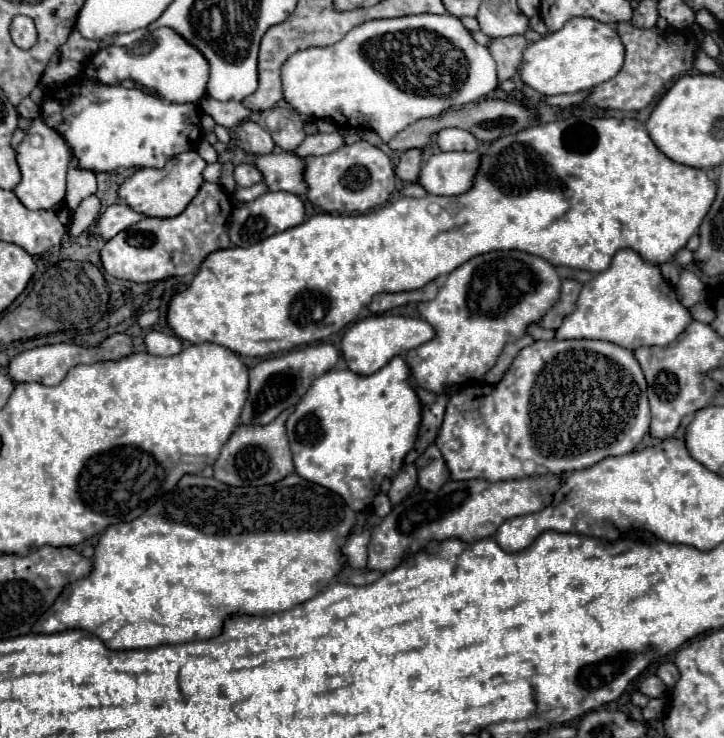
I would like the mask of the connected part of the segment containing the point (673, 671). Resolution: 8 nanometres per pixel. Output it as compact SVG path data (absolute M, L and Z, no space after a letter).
M662 663L658 669L656 669L656 675L666 683L666 687L674 687L674 683L678 681L678 669L674 663Z

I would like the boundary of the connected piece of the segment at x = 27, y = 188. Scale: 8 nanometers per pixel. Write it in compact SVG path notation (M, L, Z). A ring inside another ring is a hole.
M36 117L32 121L22 143L16 147L16 159L18 159L22 179L16 185L14 193L24 207L28 207L28 209L52 209L64 201L70 151L68 151L64 139L54 129L46 127L40 117Z

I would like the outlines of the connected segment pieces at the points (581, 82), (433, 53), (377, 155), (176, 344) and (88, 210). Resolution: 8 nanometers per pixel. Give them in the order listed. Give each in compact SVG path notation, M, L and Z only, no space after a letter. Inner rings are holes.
M574 17L560 31L530 43L522 53L520 79L540 95L560 95L592 89L612 79L624 63L624 45L612 25L590 17Z
M408 15L408 17L394 17L394 19L372 19L366 23L360 23L358 27L352 27L348 31L348 35L328 47L308 47L302 51L296 51L294 55L290 55L290 59L286 59L286 63L282 63L282 93L284 93L284 101L298 111L304 117L310 119L332 119L338 127L342 129L372 129L380 135L382 141L390 141L398 131L406 129L408 125L416 123L418 119L426 119L426 117L438 117L444 109L454 107L454 105L466 105L466 103L474 103L480 97L490 95L496 87L498 87L498 77L496 77L496 63L492 59L492 55L488 53L488 49L484 45L478 45L472 35L468 33L468 29L464 29L464 25L460 23L458 17L454 15Z
M366 141L344 145L342 149L322 157L306 157L304 179L308 185L308 201L328 213L364 213L386 203L390 193L394 191L392 161L384 151L372 147Z
M152 331L146 335L146 347L148 347L148 353L152 355L168 357L168 355L176 355L178 351L182 351L182 341L176 335Z
M96 195L86 197L86 199L78 205L78 209L76 209L74 217L72 217L70 235L78 237L80 233L84 233L84 231L92 225L92 221L96 219L98 211L100 211L100 201L98 201L98 197L96 197Z

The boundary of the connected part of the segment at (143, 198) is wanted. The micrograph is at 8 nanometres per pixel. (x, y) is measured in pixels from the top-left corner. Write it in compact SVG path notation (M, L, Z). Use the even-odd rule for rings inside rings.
M186 151L186 153L170 159L162 169L146 167L146 169L138 169L130 177L126 177L124 183L118 187L118 197L132 211L138 211L146 217L158 217L158 219L176 217L186 209L186 205L194 199L200 185L204 183L204 179L202 179L204 167L206 167L206 161L196 151Z

